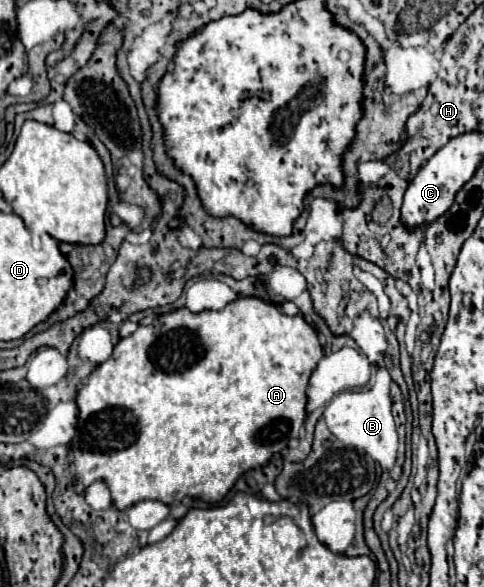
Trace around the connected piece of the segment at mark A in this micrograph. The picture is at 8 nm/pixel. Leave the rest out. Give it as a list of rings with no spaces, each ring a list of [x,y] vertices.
[[[237,297],[225,309],[221,311],[201,311],[191,313],[189,309],[181,307],[173,313],[161,315],[149,325],[139,325],[139,329],[123,337],[115,349],[113,355],[101,363],[85,381],[85,385],[77,393],[77,405],[79,405],[79,423],[77,423],[77,439],[73,441],[73,453],[75,453],[75,475],[83,481],[83,485],[91,485],[95,479],[103,479],[109,489],[111,497],[117,509],[125,511],[127,507],[135,505],[137,501],[145,499],[157,499],[167,505],[173,501],[181,501],[183,497],[197,497],[209,503],[219,503],[225,499],[225,495],[235,485],[235,479],[243,475],[245,471],[265,465],[275,453],[281,453],[289,439],[299,439],[299,431],[305,423],[307,411],[307,385],[309,377],[317,365],[317,361],[323,357],[323,347],[319,343],[317,331],[313,325],[309,325],[301,315],[285,315],[279,305],[263,301],[259,297]]]

